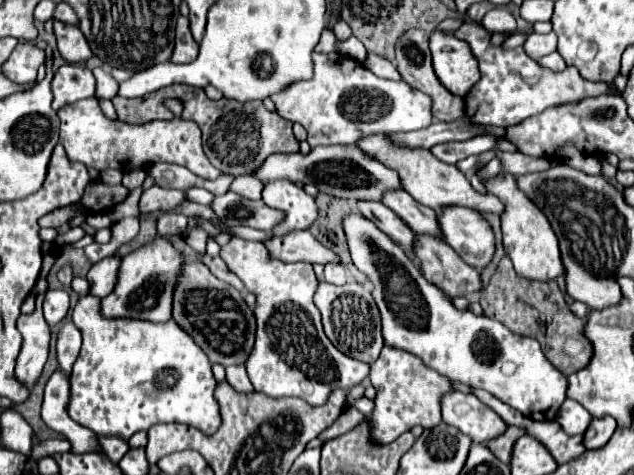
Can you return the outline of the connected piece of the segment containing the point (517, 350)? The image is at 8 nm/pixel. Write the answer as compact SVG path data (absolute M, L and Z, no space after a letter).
M358 210L342 218L342 228L348 240L354 266L360 272L364 272L368 280L372 282L372 296L382 314L382 336L386 344L418 354L420 360L428 368L436 370L438 374L448 376L454 382L462 382L472 388L482 388L494 394L502 402L522 412L526 418L532 418L532 420L554 420L556 418L558 408L566 400L566 376L546 360L540 344L534 338L512 334L498 320L476 316L470 310L462 312L454 308L452 300L446 294L442 294L438 286L426 282L422 270L406 256L406 252L396 242L392 242L374 222L358 214Z

